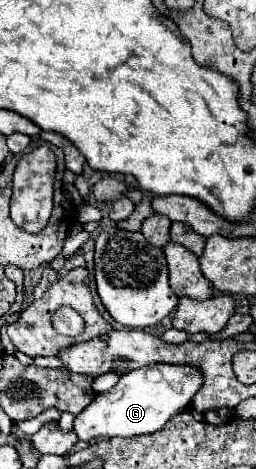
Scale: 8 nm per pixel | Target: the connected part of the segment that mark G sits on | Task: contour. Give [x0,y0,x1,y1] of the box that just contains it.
[74,365,202,441]

